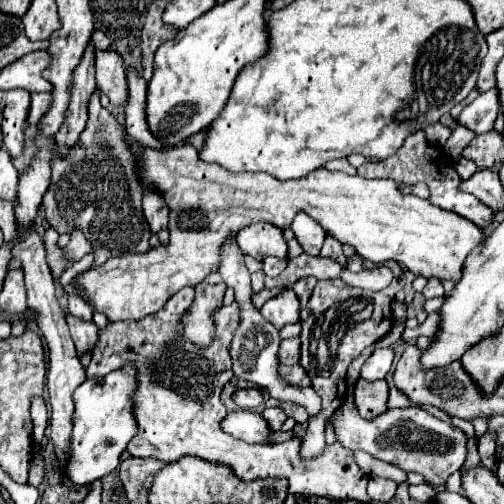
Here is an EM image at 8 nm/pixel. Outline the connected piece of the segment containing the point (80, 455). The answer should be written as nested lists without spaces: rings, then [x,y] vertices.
[[[128,361],[122,369],[116,369],[100,379],[86,379],[74,395],[74,429],[72,429],[72,453],[64,467],[66,475],[82,485],[112,473],[120,465],[120,455],[138,433],[138,421],[134,415],[134,393],[138,391],[138,367]]]

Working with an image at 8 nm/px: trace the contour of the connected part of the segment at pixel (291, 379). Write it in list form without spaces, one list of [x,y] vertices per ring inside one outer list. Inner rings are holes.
[[[292,365],[292,367],[280,367],[278,369],[280,377],[286,379],[288,383],[292,385],[300,385],[300,387],[308,387],[310,385],[310,379],[308,379],[308,373],[300,367],[300,365]]]

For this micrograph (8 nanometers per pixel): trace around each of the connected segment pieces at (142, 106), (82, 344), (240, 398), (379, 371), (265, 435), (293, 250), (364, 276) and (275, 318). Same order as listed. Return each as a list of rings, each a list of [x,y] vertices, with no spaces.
[[[128,67],[128,105],[126,105],[126,141],[136,141],[142,149],[162,149],[162,143],[152,135],[146,121],[146,95],[148,81],[138,69]]]
[[[72,315],[66,317],[68,321],[68,327],[70,327],[70,335],[76,343],[76,351],[78,351],[78,357],[86,355],[86,353],[92,353],[92,349],[96,347],[98,343],[98,327],[90,321],[80,321]]]
[[[236,389],[232,395],[232,401],[240,407],[240,409],[256,409],[262,405],[262,391],[260,389]]]
[[[374,349],[374,353],[366,359],[366,363],[362,365],[360,377],[366,381],[376,381],[376,379],[384,379],[386,373],[392,367],[392,359],[394,353],[390,349]]]
[[[234,411],[224,419],[224,431],[246,443],[268,443],[274,433],[266,419],[254,411]]]
[[[290,228],[283,230],[283,237],[288,245],[288,258],[297,257],[303,252],[302,247]]]
[[[376,265],[372,269],[362,269],[360,273],[352,273],[349,269],[344,268],[340,273],[340,278],[352,287],[380,291],[392,283],[394,273],[386,265]]]
[[[286,289],[284,293],[268,299],[262,305],[262,317],[268,319],[278,331],[284,325],[298,323],[300,321],[300,301],[292,289]]]

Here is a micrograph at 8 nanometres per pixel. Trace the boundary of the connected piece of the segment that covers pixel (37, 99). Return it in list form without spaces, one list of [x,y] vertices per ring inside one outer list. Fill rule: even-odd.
[[[32,93],[28,123],[38,123],[52,105],[52,93]]]

